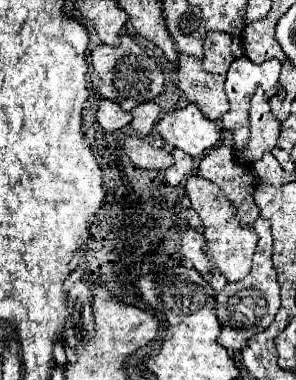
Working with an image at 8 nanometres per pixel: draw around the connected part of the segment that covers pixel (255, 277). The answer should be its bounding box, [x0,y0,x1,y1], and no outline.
[216,218,280,350]

